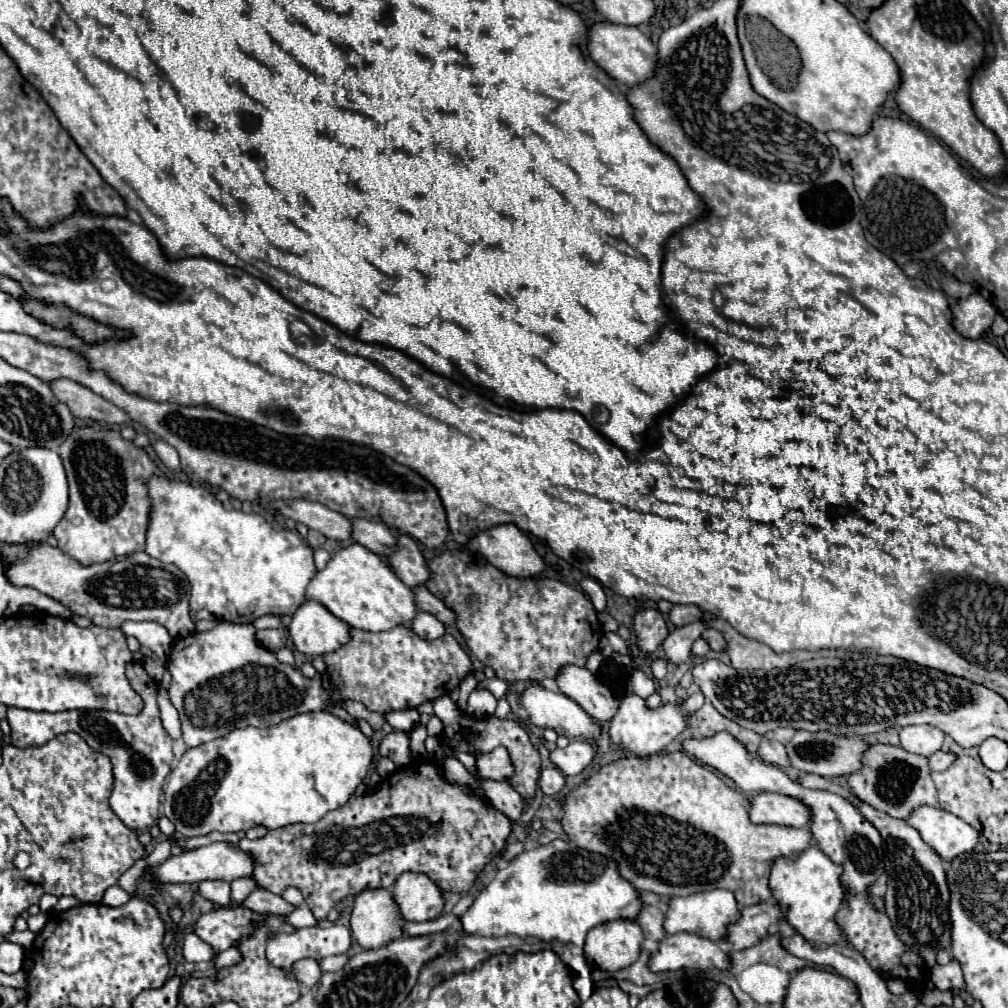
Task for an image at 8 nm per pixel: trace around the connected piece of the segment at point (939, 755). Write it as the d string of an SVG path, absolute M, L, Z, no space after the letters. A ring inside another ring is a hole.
M939 750L939 752L935 752L935 754L929 756L929 766L931 766L931 770L935 770L935 772L943 772L943 770L947 770L955 760L957 760L957 754Z

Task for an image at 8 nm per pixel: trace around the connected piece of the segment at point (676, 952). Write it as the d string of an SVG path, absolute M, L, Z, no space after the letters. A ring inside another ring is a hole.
M669 934L665 940L659 942L659 950L651 954L649 968L653 972L667 972L679 968L693 968L693 970L727 970L729 968L729 954L713 940L701 938L697 934Z

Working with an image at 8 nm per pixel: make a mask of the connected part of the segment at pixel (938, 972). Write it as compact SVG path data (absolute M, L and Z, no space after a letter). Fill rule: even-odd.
M951 960L947 966L935 966L931 970L931 980L941 992L959 992L965 988L963 970L957 960Z

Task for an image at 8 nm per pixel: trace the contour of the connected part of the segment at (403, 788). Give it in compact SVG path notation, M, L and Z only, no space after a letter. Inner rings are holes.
M423 760L423 762L417 764L417 766L409 764L409 766L405 766L405 768L395 770L389 778L385 778L385 780L381 782L381 786L379 786L375 792L365 794L365 796L361 796L361 798L351 796L345 806L341 806L341 808L337 808L337 810L325 814L325 816L323 816L319 822L315 822L315 824L291 824L291 826L283 826L283 828L277 828L277 830L269 830L269 832L267 832L263 838L259 838L259 840L243 838L239 846L241 846L241 850L251 852L251 854L255 856L255 880L257 880L257 884L259 884L261 888L271 890L273 894L281 894L285 888L295 886L295 888L303 894L303 898L305 898L307 906L311 908L313 916L315 916L317 920L325 920L327 914L329 914L329 910L335 908L335 906L337 906L341 900L345 900L347 896L357 896L357 894L361 894L361 890L369 890L369 888L391 888L393 882L397 882L397 878L399 878L403 872L407 872L407 870L427 874L435 884L439 884L439 888L441 888L443 892L469 892L471 886L475 884L479 872L483 870L483 866L485 866L495 854L499 854L499 852L505 848L511 830L513 830L513 822L511 822L503 812L495 810L491 802L487 802L487 800L481 798L481 796L475 796L467 786L451 784L451 782L441 774L439 764L435 764L433 760Z

